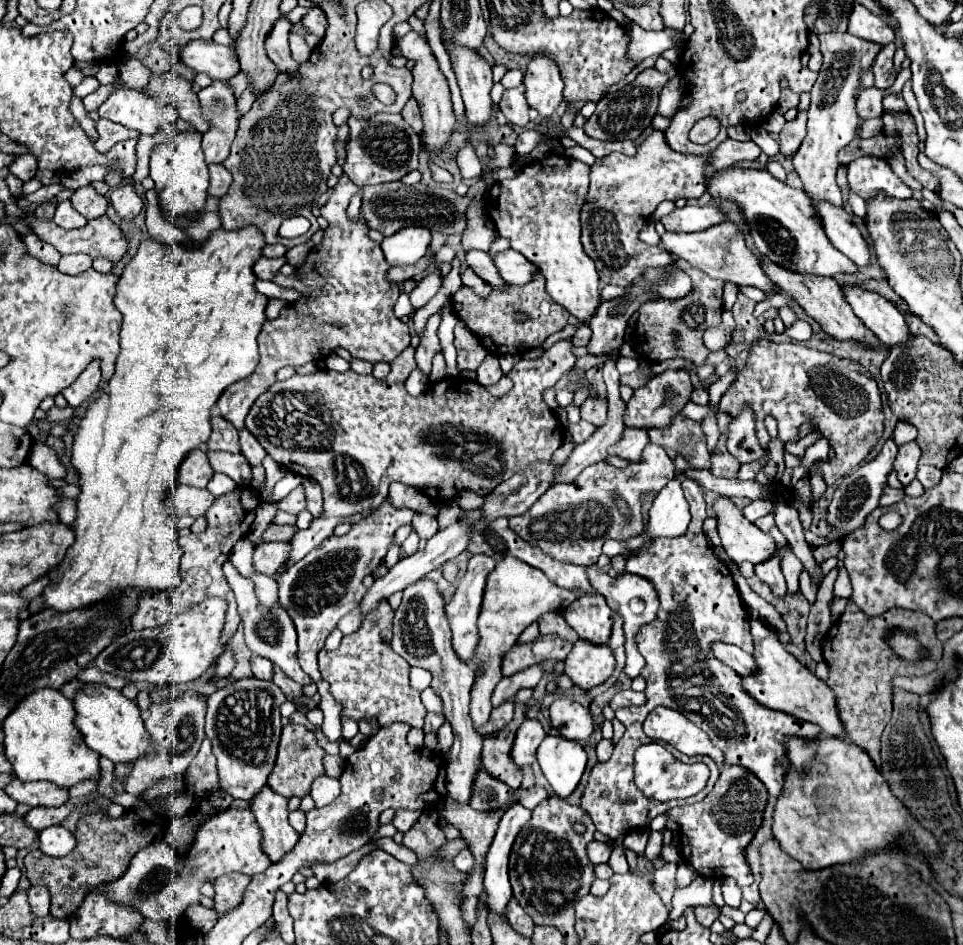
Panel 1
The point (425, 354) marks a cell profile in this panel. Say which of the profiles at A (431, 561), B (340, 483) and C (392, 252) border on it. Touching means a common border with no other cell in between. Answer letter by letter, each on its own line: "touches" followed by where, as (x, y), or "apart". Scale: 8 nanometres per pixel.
A: apart
B: touches (413, 358)
C: apart

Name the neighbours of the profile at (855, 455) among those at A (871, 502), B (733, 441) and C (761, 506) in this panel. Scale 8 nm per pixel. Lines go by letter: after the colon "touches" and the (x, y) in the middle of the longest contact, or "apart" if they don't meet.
A: touches (848, 474)
B: touches (755, 422)
C: apart

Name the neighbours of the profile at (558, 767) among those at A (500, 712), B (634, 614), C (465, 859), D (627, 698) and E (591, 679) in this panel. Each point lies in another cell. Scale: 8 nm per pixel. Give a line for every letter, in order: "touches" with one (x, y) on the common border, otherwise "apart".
A: apart
B: apart
C: apart
D: apart
E: apart

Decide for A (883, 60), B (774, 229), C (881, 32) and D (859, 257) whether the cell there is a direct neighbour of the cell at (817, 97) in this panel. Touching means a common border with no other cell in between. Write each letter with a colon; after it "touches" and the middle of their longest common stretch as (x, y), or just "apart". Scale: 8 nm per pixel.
A: touches (875, 57)
B: touches (807, 194)
C: touches (864, 39)
D: touches (828, 203)

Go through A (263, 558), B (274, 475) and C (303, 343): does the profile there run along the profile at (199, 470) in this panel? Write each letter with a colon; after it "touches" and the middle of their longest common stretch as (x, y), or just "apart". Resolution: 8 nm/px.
A: apart
B: apart
C: apart

